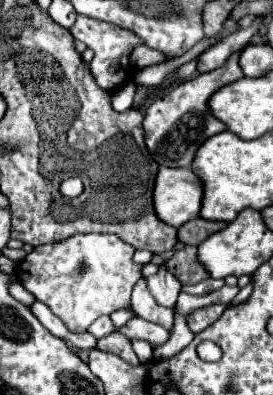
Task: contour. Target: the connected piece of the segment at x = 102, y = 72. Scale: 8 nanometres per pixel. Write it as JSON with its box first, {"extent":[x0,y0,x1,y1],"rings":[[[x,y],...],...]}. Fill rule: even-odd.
{"extent":[70,16,142,92],"rings":[[[78,16],[76,24],[70,28],[70,32],[72,32],[72,36],[76,40],[84,42],[90,50],[94,50],[94,60],[90,62],[90,72],[94,74],[96,82],[104,90],[114,92],[114,90],[118,90],[122,86],[122,82],[126,82],[130,76],[134,76],[134,68],[130,66],[128,54],[136,44],[142,44],[142,40],[138,36],[132,36],[132,32],[128,32],[124,28],[118,28],[114,24],[100,22],[100,20],[88,18],[88,16]]]}

